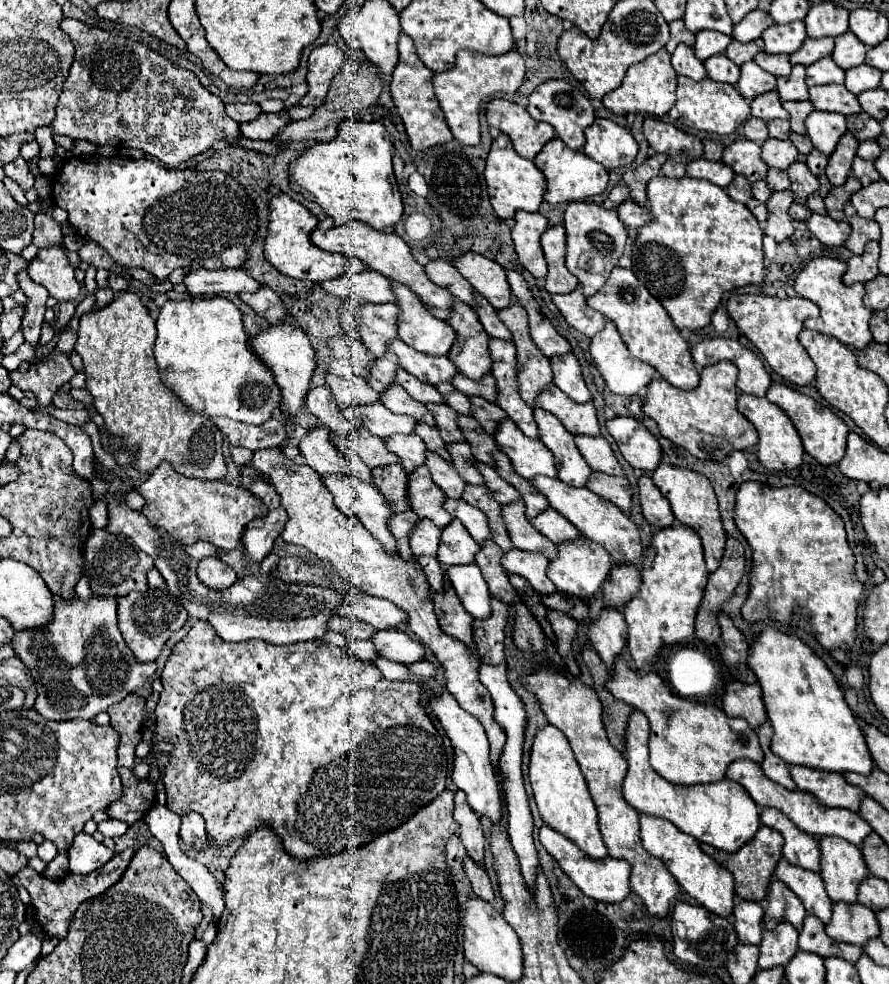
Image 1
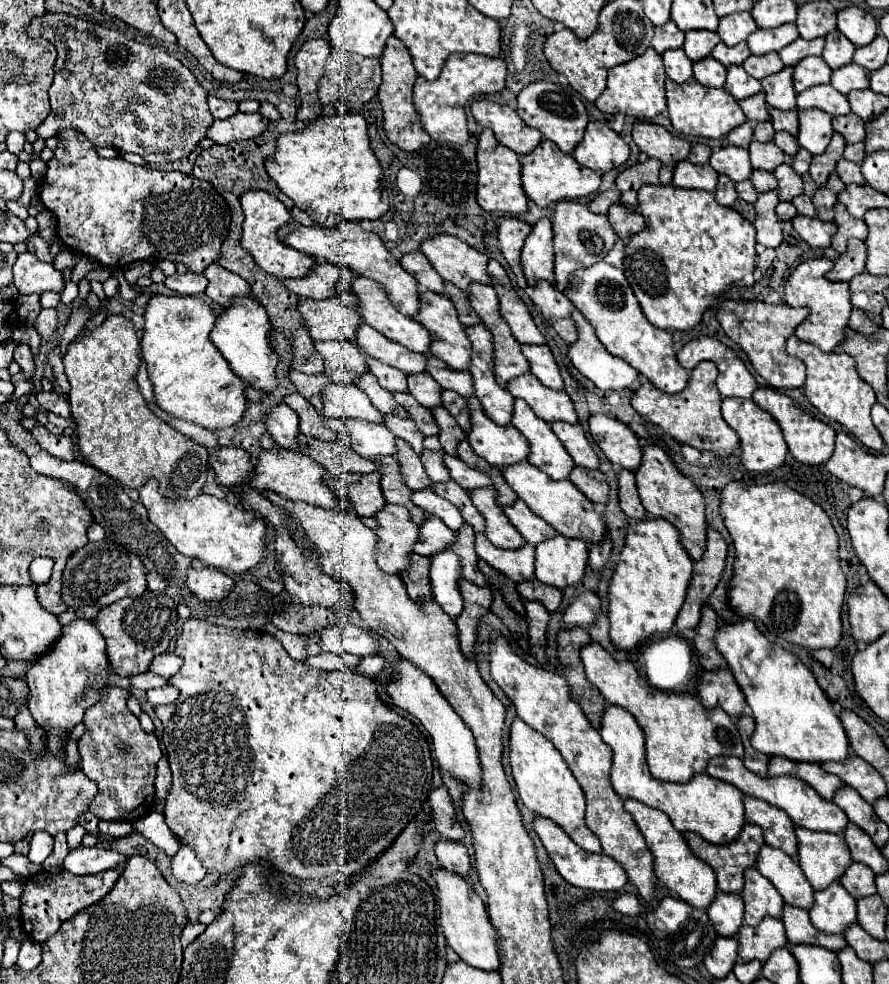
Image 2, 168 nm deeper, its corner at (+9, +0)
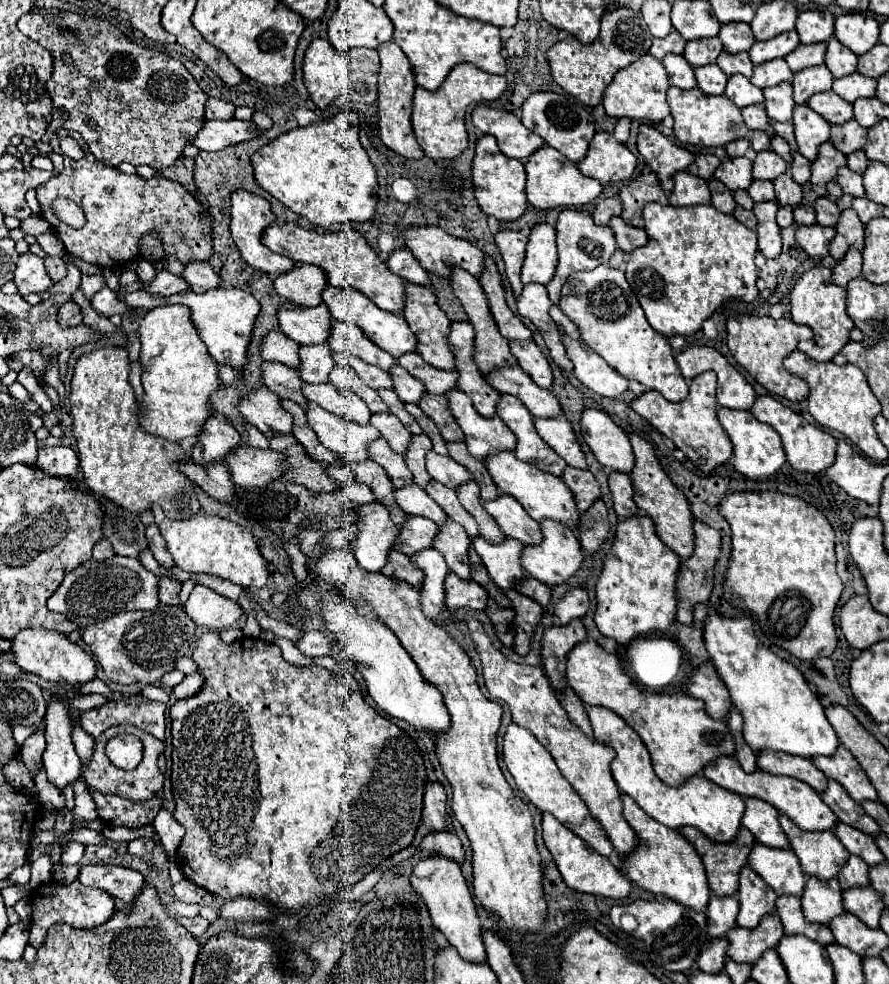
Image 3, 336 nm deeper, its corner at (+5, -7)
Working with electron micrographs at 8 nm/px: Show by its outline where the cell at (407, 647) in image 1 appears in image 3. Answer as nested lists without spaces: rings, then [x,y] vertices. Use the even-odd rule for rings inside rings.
[[[304,632],[304,636],[296,642],[300,652],[304,652],[310,658],[318,656],[330,656],[332,654],[332,642],[322,632]]]

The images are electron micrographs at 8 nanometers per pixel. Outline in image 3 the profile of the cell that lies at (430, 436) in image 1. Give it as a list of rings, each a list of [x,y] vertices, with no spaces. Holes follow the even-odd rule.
[[[372,414],[370,424],[382,432],[382,436],[388,440],[388,444],[394,452],[406,454],[412,434],[406,430],[406,426],[394,414]]]

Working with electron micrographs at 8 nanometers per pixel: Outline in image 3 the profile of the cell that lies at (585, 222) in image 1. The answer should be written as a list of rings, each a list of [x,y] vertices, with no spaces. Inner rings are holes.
[[[562,210],[556,224],[556,242],[558,242],[558,266],[552,282],[546,286],[548,296],[554,304],[560,300],[560,290],[566,278],[578,270],[594,270],[600,264],[606,264],[616,250],[616,238],[610,226],[594,224],[590,214],[582,214],[578,210]]]

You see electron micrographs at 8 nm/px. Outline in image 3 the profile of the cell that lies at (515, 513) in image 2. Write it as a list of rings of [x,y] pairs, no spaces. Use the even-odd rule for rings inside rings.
[[[502,494],[502,498],[484,502],[484,508],[490,512],[490,516],[498,522],[498,526],[504,530],[506,536],[520,540],[522,544],[540,544],[542,532],[540,524],[532,520],[526,510],[520,506],[518,500],[514,500],[508,494]]]

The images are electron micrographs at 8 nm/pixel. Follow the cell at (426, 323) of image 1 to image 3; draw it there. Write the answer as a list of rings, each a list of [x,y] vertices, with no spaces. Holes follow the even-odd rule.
[[[328,286],[324,292],[322,292],[322,300],[324,304],[328,306],[330,314],[336,318],[336,320],[344,320],[344,322],[352,322],[356,324],[376,346],[380,346],[382,350],[390,352],[394,358],[400,358],[402,354],[408,354],[408,352],[416,352],[416,346],[418,346],[418,338],[410,332],[408,324],[404,322],[404,316],[402,314],[390,314],[386,310],[380,310],[370,298],[366,298],[362,292],[358,290],[350,290],[350,288],[338,288],[338,286]]]

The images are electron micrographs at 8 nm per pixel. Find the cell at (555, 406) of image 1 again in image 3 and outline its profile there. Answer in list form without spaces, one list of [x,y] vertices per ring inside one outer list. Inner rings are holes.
[[[502,368],[494,372],[492,376],[486,376],[486,380],[502,394],[512,394],[530,410],[536,418],[558,418],[562,416],[560,400],[554,396],[552,390],[544,390],[522,372],[522,368]]]

